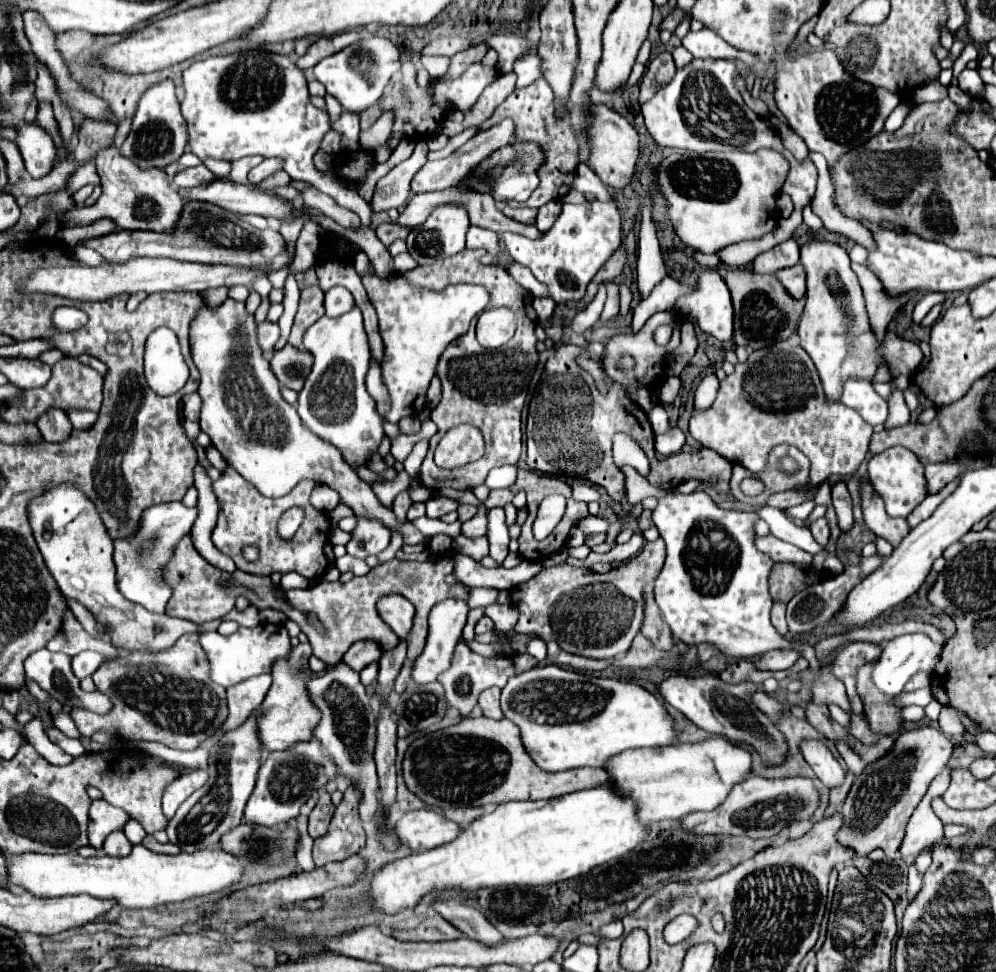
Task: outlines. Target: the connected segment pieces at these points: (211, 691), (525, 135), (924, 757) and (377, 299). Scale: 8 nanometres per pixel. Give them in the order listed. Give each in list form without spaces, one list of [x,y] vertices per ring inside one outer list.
[[[199,632],[183,634],[173,648],[163,650],[159,654],[131,652],[123,658],[105,662],[93,674],[93,682],[99,690],[103,690],[111,698],[113,710],[105,716],[93,714],[89,710],[73,710],[71,718],[79,732],[109,730],[109,732],[117,732],[123,740],[155,740],[169,748],[195,750],[223,726],[229,714],[225,688],[209,680],[209,662],[205,650],[199,646]]]
[[[545,78],[535,80],[533,84],[515,90],[497,106],[491,118],[487,118],[483,124],[479,124],[479,130],[489,130],[491,126],[499,124],[503,118],[511,118],[515,122],[515,134],[511,144],[517,142],[537,142],[537,146],[545,154],[545,162],[539,168],[539,186],[533,190],[530,198],[522,203],[523,206],[539,208],[553,198],[563,198],[563,194],[569,192],[569,186],[575,178],[577,168],[577,140],[569,126],[569,122],[555,118],[555,106],[553,106],[553,90],[549,88]]]
[[[933,726],[903,730],[889,754],[869,764],[865,772],[855,778],[841,808],[843,826],[837,830],[839,844],[853,850],[855,856],[867,856],[873,848],[883,848],[889,858],[895,858],[915,806],[921,802],[931,780],[947,768],[951,752],[953,742]]]
[[[371,266],[371,274],[363,278],[363,286],[369,294],[371,304],[379,316],[379,332],[383,338],[383,380],[389,384],[391,412],[389,422],[399,422],[403,416],[419,414],[427,404],[427,388],[435,376],[435,366],[443,350],[451,340],[467,332],[469,322],[475,314],[487,306],[487,290],[475,284],[455,284],[441,292],[411,286],[401,274],[393,272],[387,280],[381,280]]]

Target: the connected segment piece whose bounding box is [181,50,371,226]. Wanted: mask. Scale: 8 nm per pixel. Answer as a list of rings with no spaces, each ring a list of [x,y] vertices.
[[[247,50],[229,56],[211,56],[207,60],[193,62],[183,72],[183,88],[185,88],[185,100],[181,102],[181,112],[189,124],[189,148],[197,158],[201,160],[215,158],[227,162],[253,154],[261,154],[263,158],[281,158],[285,160],[285,172],[293,180],[311,182],[317,190],[329,194],[339,206],[353,210],[361,218],[363,226],[371,224],[369,204],[351,188],[341,190],[335,178],[331,178],[329,174],[321,174],[313,166],[313,156],[321,148],[321,140],[325,132],[331,128],[331,122],[325,110],[319,110],[309,102],[307,80],[303,72],[295,66],[291,56],[271,54],[265,50]]]

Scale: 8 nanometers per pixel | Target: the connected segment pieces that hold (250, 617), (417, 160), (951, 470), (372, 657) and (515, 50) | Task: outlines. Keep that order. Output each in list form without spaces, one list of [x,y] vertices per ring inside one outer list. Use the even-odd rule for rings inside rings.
[[[249,604],[243,612],[239,612],[239,610],[229,612],[227,618],[229,618],[229,620],[235,620],[239,626],[247,626],[247,628],[253,628],[253,626],[257,626],[257,624],[261,623],[259,608],[253,606],[253,604]]]
[[[417,142],[413,154],[379,180],[373,200],[369,202],[373,213],[387,212],[389,208],[401,208],[409,200],[411,178],[417,174],[419,166],[427,162],[425,156],[427,156],[427,142]]]
[[[953,460],[953,462],[941,462],[941,464],[927,464],[925,466],[925,482],[927,482],[927,494],[937,494],[945,484],[949,484],[951,480],[955,480],[955,476],[959,474],[963,464],[961,460]]]
[[[355,642],[343,656],[343,662],[347,662],[353,670],[361,672],[369,662],[375,662],[379,658],[381,658],[381,646],[377,642]]]
[[[493,34],[487,44],[497,50],[499,54],[499,64],[497,70],[501,74],[507,74],[513,70],[513,62],[519,54],[525,52],[525,48],[535,50],[537,44],[531,42],[527,36],[517,36],[517,34]]]

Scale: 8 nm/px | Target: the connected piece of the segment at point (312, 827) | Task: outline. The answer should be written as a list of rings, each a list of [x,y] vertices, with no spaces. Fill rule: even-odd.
[[[323,792],[317,806],[313,808],[313,812],[309,816],[309,834],[311,834],[311,838],[319,838],[327,832],[329,822],[333,818],[333,812],[335,812],[335,806],[331,802],[331,796],[327,792]]]

